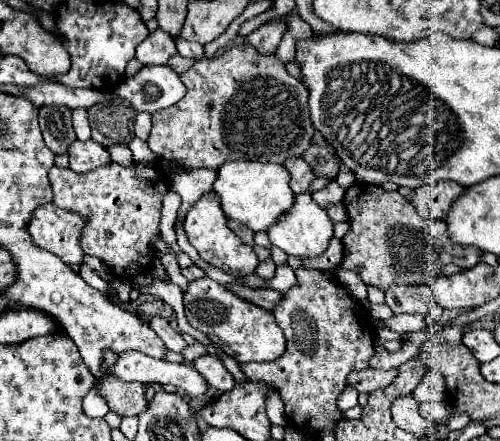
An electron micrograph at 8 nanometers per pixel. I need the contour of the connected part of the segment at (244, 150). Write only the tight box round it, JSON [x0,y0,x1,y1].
[148,45,312,169]

